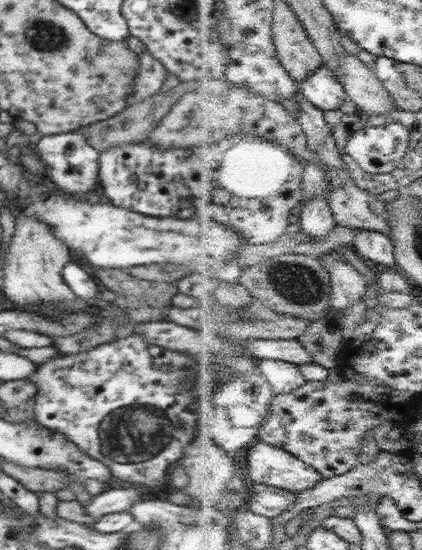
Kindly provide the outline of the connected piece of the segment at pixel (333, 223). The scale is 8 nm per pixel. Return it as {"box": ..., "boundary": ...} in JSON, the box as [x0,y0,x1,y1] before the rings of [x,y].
{"box":[301,195,338,237],"boundary":[[[325,195],[315,196],[303,205],[301,219],[301,230],[314,237],[329,237],[338,225],[330,200]]]}

